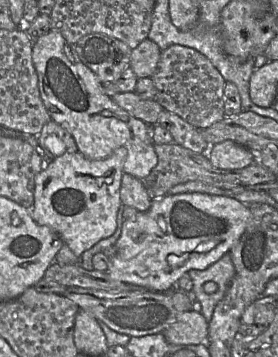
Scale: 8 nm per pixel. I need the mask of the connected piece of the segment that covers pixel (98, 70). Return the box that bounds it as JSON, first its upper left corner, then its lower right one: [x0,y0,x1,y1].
[74,34,132,83]

